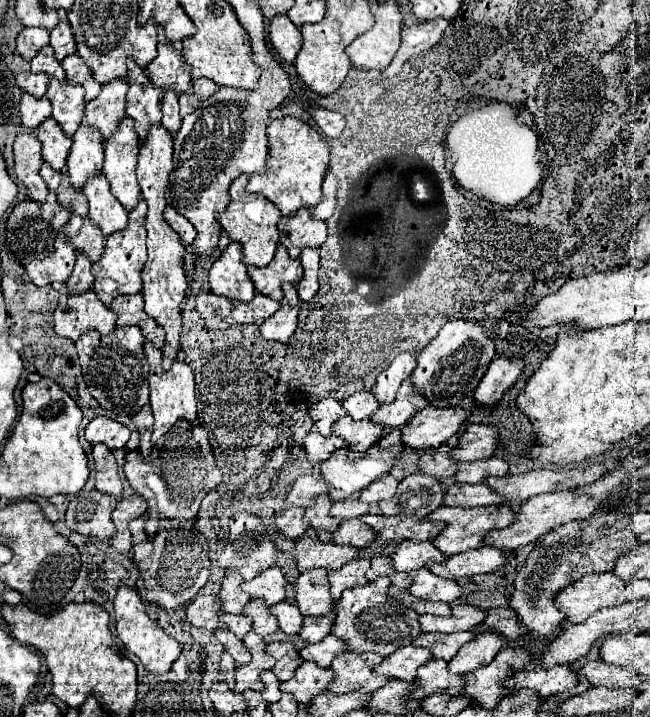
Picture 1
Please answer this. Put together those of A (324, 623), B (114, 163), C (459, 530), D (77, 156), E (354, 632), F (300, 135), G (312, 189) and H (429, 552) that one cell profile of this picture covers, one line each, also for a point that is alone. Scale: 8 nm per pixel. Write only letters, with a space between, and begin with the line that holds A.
A
B
C
D
E
F G
H

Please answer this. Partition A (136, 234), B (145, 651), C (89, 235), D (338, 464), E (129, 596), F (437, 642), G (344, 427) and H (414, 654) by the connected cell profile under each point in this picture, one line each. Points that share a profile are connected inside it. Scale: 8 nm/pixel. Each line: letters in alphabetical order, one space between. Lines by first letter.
A
B E
C
D
F
G
H

